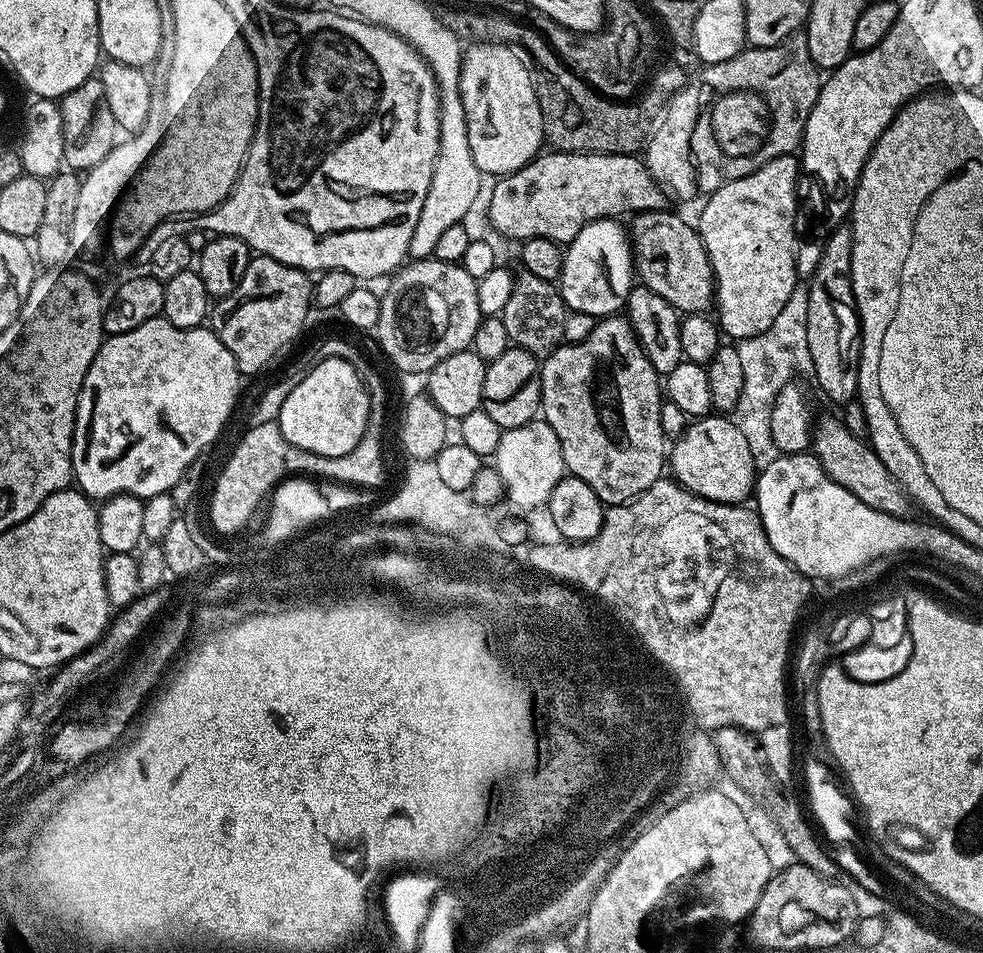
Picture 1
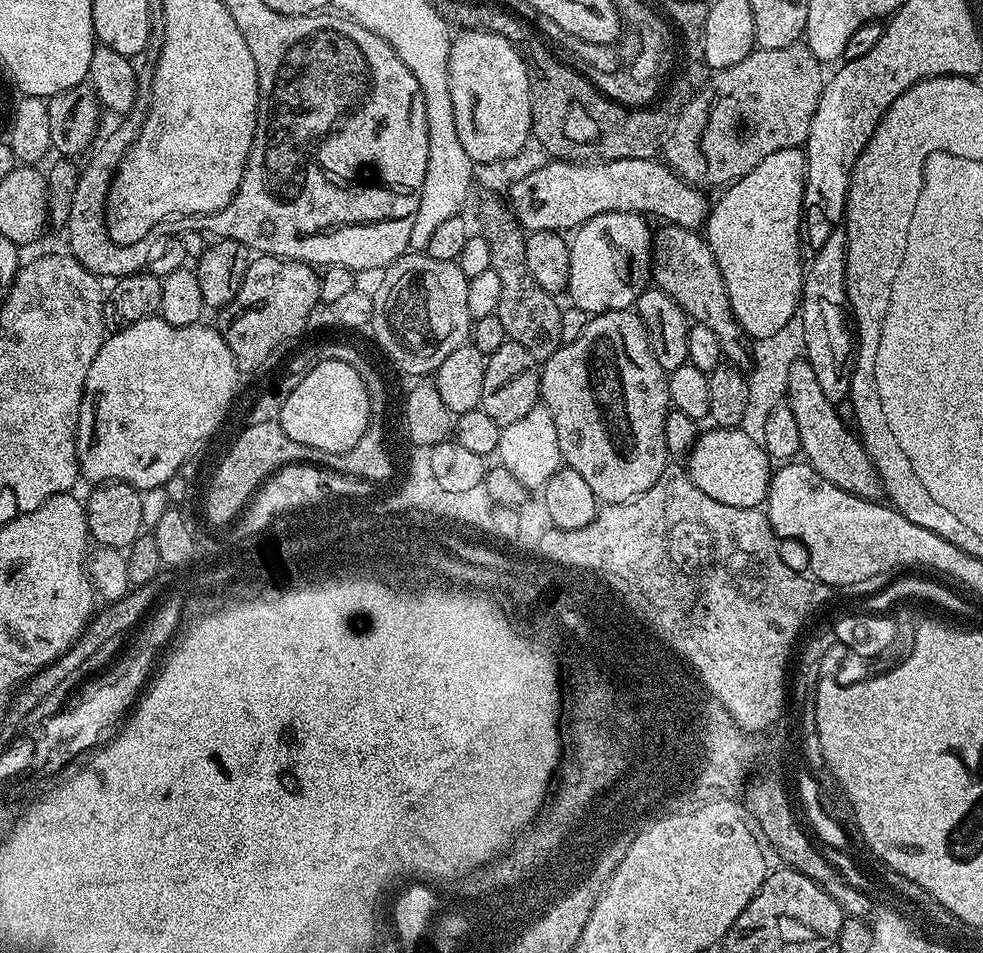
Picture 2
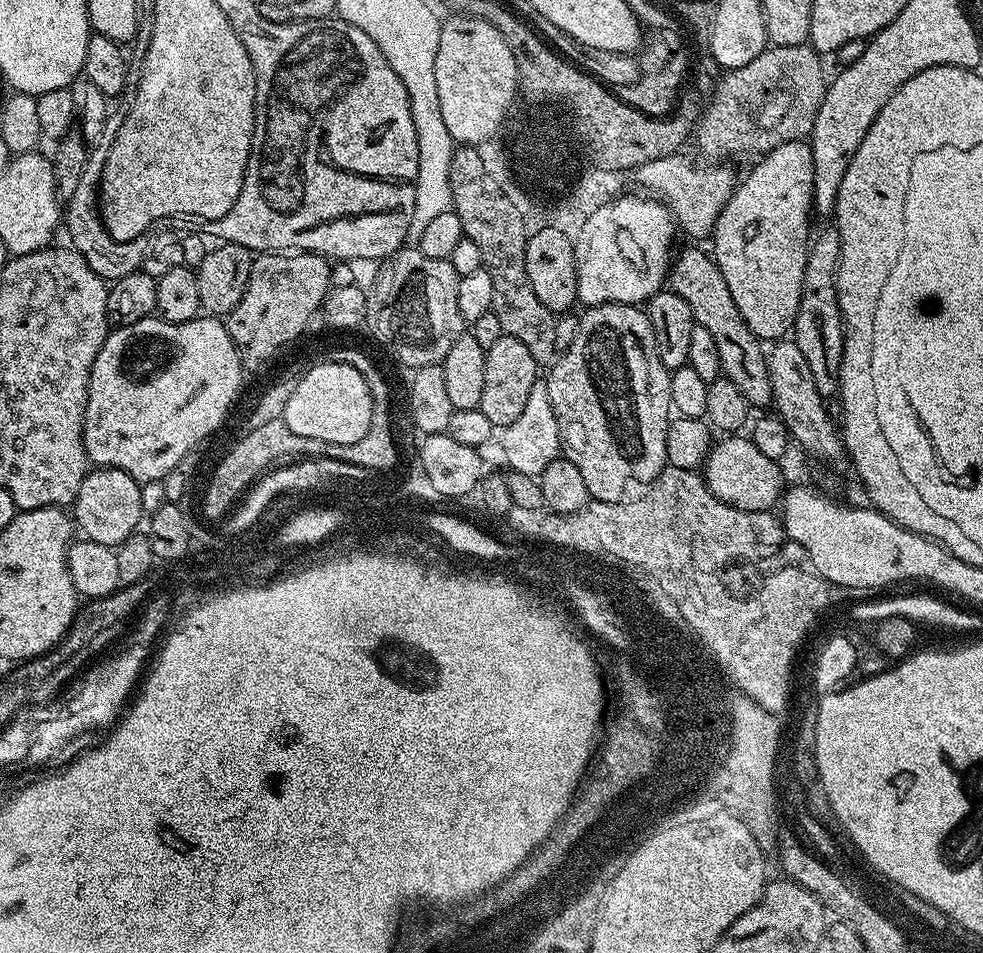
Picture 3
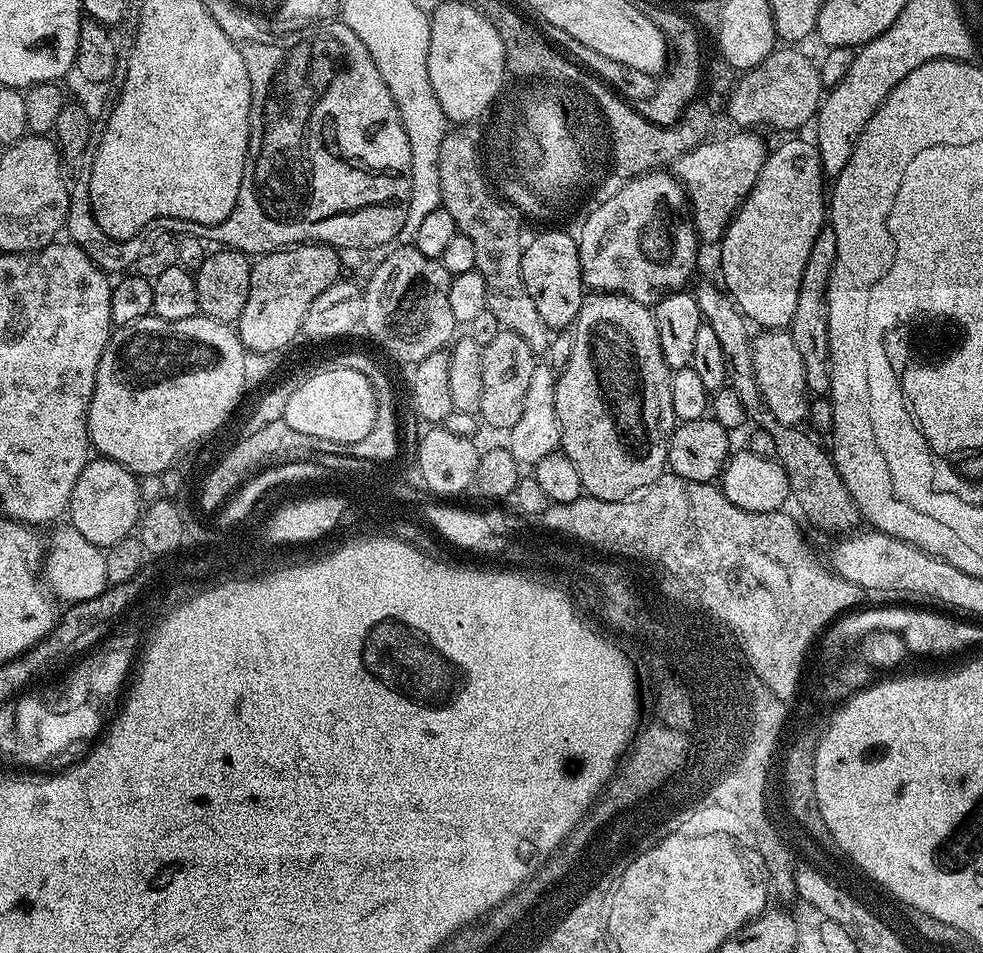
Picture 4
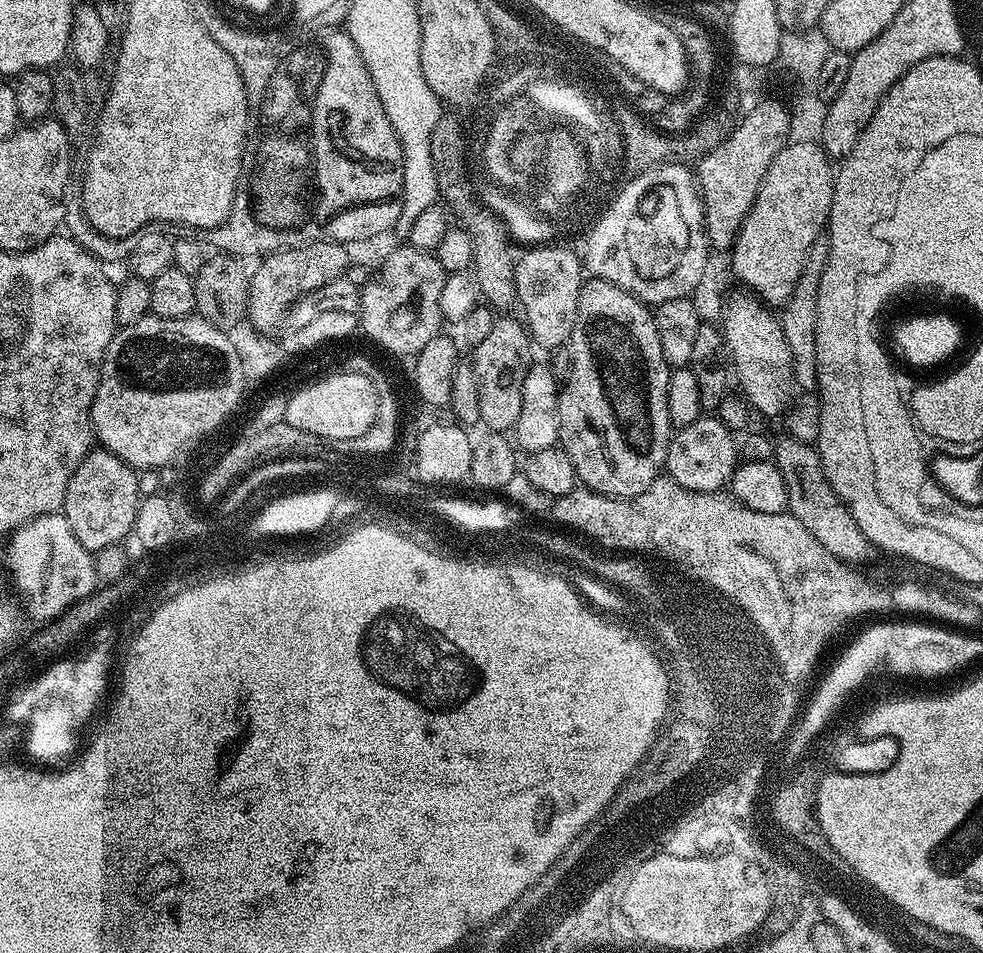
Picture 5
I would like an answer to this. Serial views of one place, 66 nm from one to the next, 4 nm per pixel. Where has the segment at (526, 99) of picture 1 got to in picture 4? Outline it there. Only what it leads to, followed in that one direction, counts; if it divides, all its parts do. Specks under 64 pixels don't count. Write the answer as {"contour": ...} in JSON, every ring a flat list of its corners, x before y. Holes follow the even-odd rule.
{"contour":[[440,2,436,9,431,9,430,19,428,73,442,114,446,114,449,122,481,115,497,92,498,71,506,66,504,47,497,42,495,31,484,24,483,16,470,10]]}

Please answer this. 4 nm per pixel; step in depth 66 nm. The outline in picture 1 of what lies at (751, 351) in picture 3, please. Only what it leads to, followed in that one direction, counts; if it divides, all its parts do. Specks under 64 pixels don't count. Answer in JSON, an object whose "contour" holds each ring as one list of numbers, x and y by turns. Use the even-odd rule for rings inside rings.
{"contour":[[665,209,637,213,631,220,629,237,633,244,634,270,643,287,665,298,666,302,674,306,677,312,685,315,707,313,715,303,716,279,713,267,710,266,709,255,706,254,705,244,697,227,688,224,684,219]]}

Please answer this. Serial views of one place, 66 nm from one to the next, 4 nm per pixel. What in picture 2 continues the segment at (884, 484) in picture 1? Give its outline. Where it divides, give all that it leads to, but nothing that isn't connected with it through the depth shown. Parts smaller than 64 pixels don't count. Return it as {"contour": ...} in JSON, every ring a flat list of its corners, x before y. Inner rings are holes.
{"contour":[[807,359,795,360,788,367,786,403,798,422,800,447,803,455,809,456,805,457,810,461,812,468,818,470,822,478,834,482,834,486,858,498,879,501,882,496,882,481,871,458,868,457,868,451,865,450,859,435,842,422,837,405,833,404,830,398,826,398,826,394,822,394,822,385,818,383,818,378,808,365]]}

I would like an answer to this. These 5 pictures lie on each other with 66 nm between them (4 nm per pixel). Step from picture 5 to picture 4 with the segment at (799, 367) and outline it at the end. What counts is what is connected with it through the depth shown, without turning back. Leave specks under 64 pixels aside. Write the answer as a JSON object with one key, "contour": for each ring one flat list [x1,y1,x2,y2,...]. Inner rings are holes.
{"contour":[[825,226,814,238,814,246,810,250,810,258,806,258,806,270,802,270,802,286,798,290,798,306,794,309,794,318,790,331,794,338,794,346,802,353,802,366,806,366,806,382,808,391,813,397,827,397,830,386,830,366,828,361,828,307,826,294,832,267,836,261,836,239,831,227]]}

